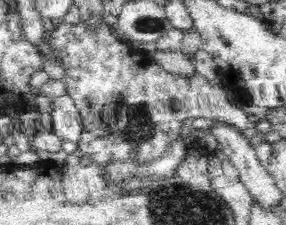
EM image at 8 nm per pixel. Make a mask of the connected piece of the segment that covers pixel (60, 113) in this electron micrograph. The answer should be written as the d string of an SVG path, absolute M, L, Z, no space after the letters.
M62 95L61 97L53 97L51 101L53 101L52 132L57 134L63 142L71 141L78 144L82 136L82 125L80 113L75 107L73 99Z

